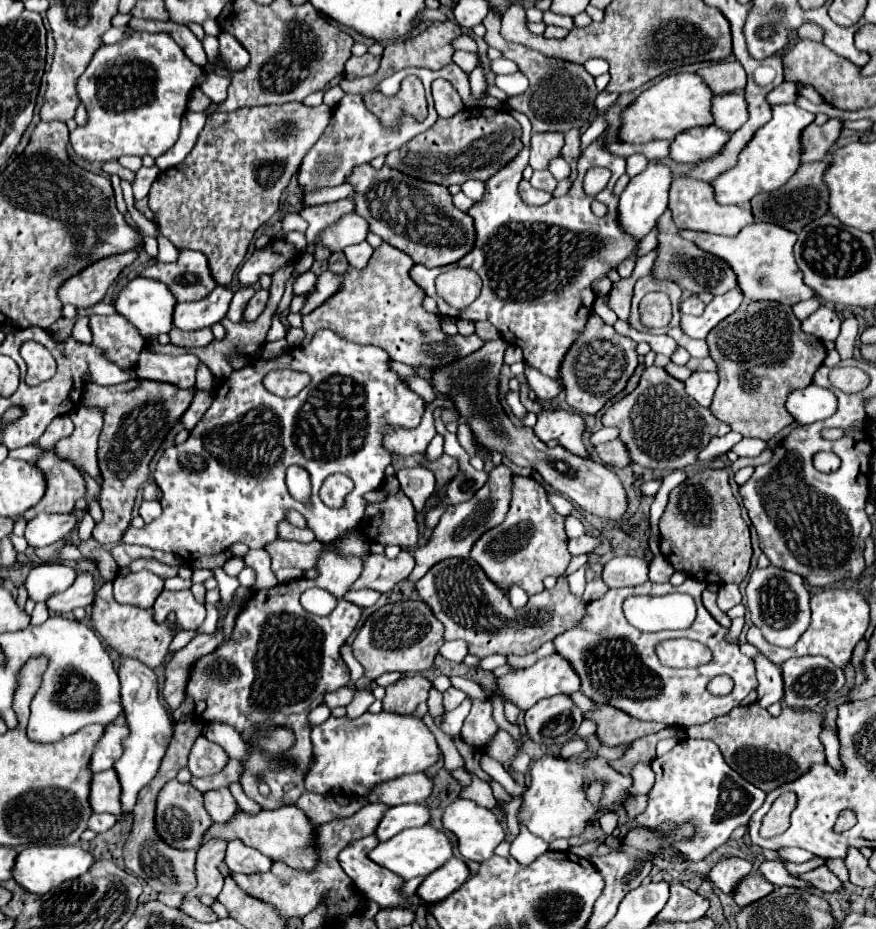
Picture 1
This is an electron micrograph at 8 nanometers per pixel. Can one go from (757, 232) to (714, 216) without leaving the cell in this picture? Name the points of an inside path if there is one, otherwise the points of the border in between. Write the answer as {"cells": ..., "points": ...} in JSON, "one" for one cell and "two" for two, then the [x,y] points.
{"cells":"two","points":[[679,230],[689,229],[692,231],[708,232],[716,235],[734,236],[737,235],[744,227],[747,227],[748,225],[751,225],[754,222]]}

